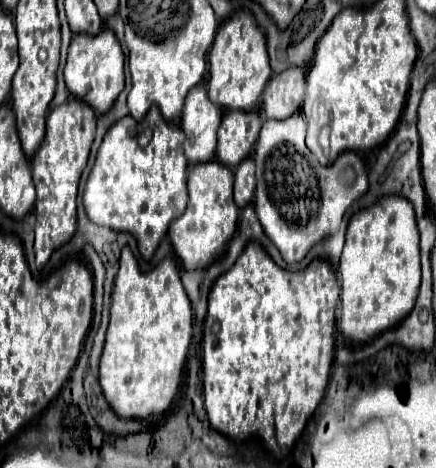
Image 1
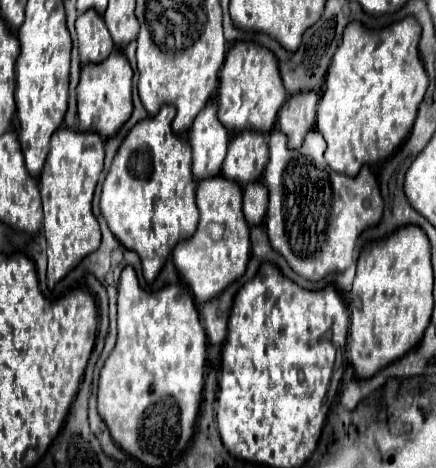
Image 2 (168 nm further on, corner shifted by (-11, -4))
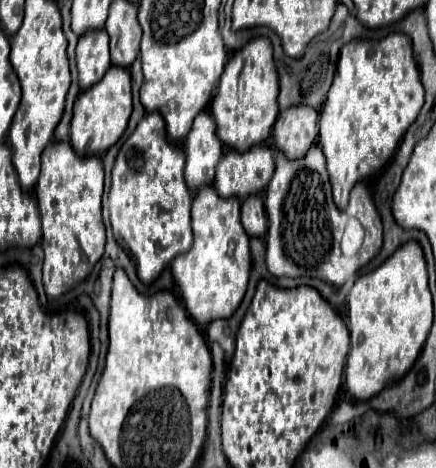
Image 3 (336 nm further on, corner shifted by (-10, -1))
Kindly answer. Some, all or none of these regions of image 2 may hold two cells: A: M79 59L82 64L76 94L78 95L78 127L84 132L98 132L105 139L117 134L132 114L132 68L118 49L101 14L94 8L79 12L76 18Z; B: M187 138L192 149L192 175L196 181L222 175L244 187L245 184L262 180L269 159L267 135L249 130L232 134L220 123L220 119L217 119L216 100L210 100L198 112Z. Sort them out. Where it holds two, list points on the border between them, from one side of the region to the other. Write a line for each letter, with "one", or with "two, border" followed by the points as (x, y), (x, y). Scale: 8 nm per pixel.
A: two, border (118, 49), (113, 50), (101, 62), (86, 62), (82, 65)
B: two, border (232, 134), (228, 140), (226, 154), (220, 169), (221, 174)

